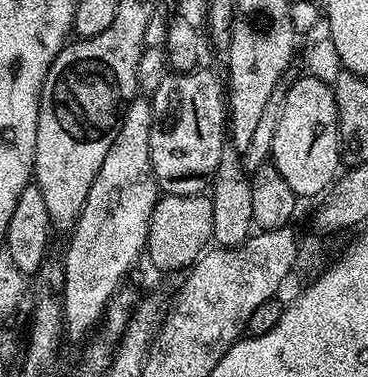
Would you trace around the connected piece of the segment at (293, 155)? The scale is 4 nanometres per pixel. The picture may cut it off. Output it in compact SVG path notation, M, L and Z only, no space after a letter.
M301 76L292 87L285 89L282 120L278 120L278 128L274 128L270 162L301 199L323 195L336 181L342 166L340 125L336 97L329 83Z

